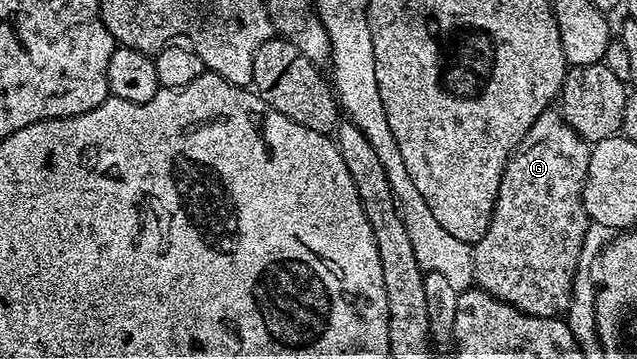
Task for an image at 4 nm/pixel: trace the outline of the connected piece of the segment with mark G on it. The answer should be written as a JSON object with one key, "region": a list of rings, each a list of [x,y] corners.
{"region":[[[548,107],[533,123],[533,127],[529,127],[525,139],[521,139],[521,143],[515,148],[515,152],[512,153],[510,159],[507,160],[507,169],[501,177],[501,187],[497,191],[495,210],[491,216],[489,231],[485,231],[485,235],[481,235],[481,239],[471,251],[475,285],[478,288],[491,297],[497,298],[498,301],[504,301],[507,305],[513,306],[514,309],[520,309],[523,313],[528,313],[534,317],[559,317],[566,314],[571,302],[572,289],[575,286],[575,274],[580,266],[581,258],[584,256],[585,242],[588,240],[586,237],[589,218],[583,206],[583,184],[589,171],[590,158],[591,145],[584,137],[579,137],[577,131],[573,131],[573,127],[565,120],[562,112],[555,110],[554,113],[554,108]]]}

